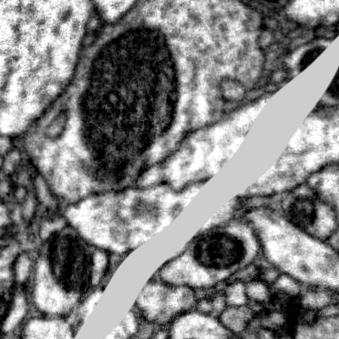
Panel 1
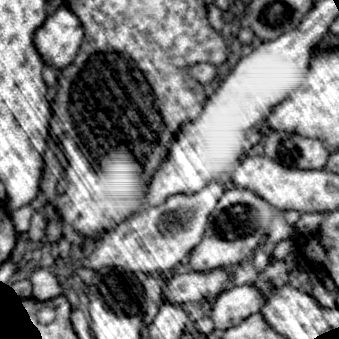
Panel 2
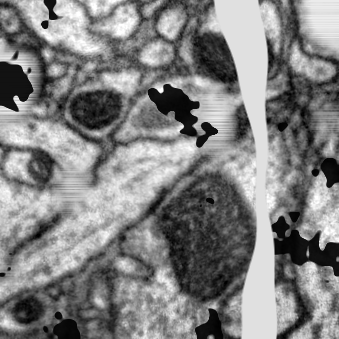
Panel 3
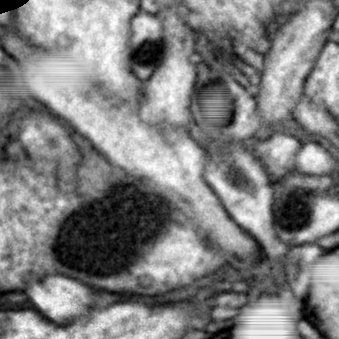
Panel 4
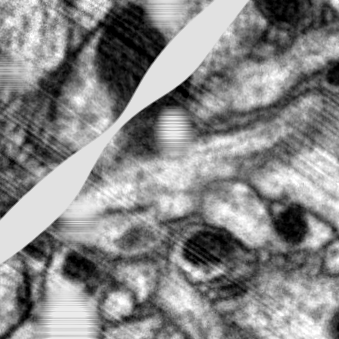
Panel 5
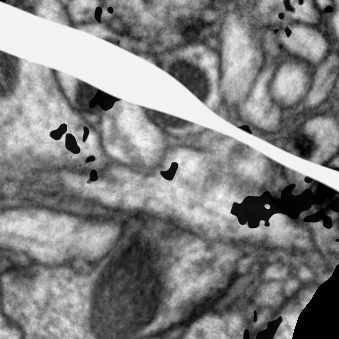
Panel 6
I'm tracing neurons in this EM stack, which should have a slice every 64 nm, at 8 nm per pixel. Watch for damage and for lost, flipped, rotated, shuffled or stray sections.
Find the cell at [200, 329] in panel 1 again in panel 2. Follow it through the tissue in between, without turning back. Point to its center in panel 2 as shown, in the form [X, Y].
[231, 308]

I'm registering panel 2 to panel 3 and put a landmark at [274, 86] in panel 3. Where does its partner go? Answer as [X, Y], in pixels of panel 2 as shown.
[88, 265]

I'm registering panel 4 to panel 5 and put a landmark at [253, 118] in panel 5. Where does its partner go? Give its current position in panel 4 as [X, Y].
[79, 136]

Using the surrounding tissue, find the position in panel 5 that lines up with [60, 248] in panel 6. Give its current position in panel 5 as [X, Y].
[234, 81]

